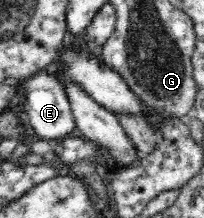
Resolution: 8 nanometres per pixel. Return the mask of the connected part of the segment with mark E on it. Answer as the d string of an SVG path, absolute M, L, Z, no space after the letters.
M40 71L22 84L22 87L25 87L24 107L29 116L28 124L32 127L34 134L42 140L62 140L75 136L77 124L62 81L50 71Z

